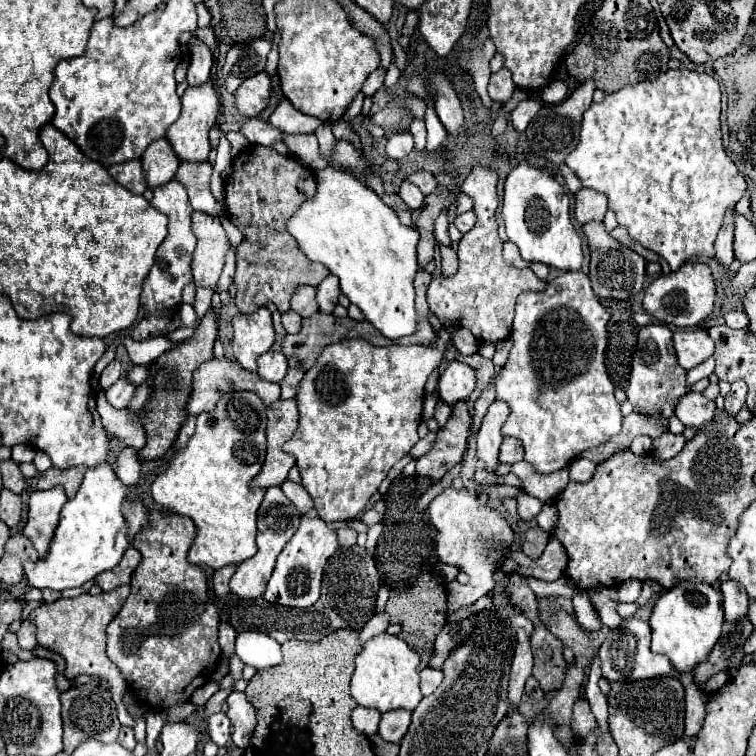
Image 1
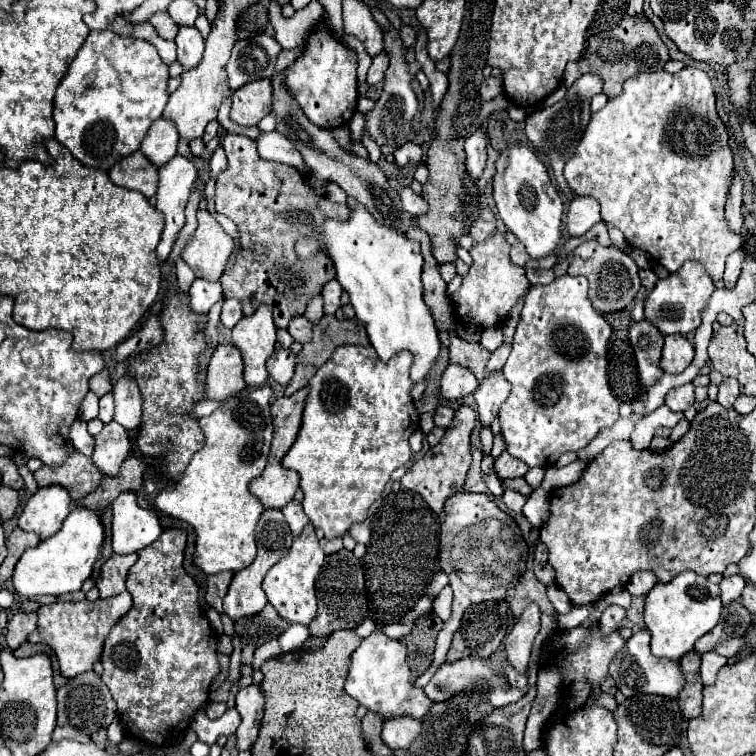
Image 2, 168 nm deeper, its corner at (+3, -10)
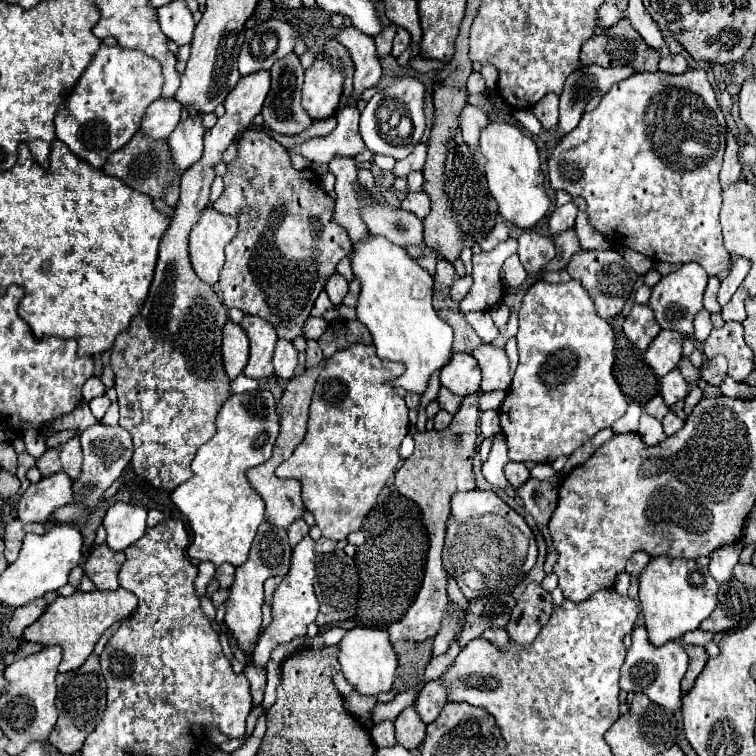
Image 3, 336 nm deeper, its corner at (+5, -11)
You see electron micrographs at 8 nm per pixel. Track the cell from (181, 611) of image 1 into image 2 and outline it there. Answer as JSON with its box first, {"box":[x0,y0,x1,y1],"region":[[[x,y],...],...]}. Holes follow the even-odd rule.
{"box":[102,529,220,745],"region":[[[166,529],[154,543],[138,551],[138,561],[130,567],[126,579],[126,589],[130,591],[134,605],[112,627],[102,651],[102,681],[108,685],[114,701],[118,703],[118,717],[124,727],[124,733],[136,739],[140,737],[154,745],[170,745],[178,741],[178,737],[168,735],[172,735],[180,725],[192,719],[196,709],[208,697],[210,681],[220,673],[216,657],[216,639],[210,637],[208,621],[200,611],[198,585],[182,567],[184,547],[186,531]]]}

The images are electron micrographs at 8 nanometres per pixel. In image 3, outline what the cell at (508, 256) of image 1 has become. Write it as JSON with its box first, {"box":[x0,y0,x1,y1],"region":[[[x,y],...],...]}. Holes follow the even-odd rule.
{"box":[518,232,556,276],"region":[[[524,232],[518,238],[518,256],[530,276],[538,274],[556,256],[552,238],[536,232]]]}

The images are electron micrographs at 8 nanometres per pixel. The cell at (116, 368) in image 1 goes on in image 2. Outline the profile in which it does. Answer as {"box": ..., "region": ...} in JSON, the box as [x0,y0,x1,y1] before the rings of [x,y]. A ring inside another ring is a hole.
{"box":[90,369,112,397],"region":[[[102,369],[98,375],[94,375],[94,377],[90,379],[90,389],[92,389],[98,397],[110,393],[110,391],[112,391],[112,383],[110,383],[110,369]]]}

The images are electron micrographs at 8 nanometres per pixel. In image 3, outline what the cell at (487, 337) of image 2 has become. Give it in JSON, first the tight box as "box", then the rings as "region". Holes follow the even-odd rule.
{"box":[490,302,510,328],"region":[[[500,302],[496,308],[490,310],[490,316],[492,316],[494,324],[496,324],[498,328],[502,328],[502,326],[506,326],[506,322],[508,322],[508,318],[510,318],[510,312],[508,312],[508,308],[504,306],[504,302]]]}

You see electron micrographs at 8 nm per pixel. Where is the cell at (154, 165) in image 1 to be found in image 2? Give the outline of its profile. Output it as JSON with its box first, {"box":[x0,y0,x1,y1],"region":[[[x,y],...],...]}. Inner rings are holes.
{"box":[140,117,178,167],"region":[[[160,117],[150,125],[150,131],[146,133],[140,149],[156,167],[162,167],[162,163],[170,161],[176,155],[176,145],[178,145],[176,125],[170,119]]]}

